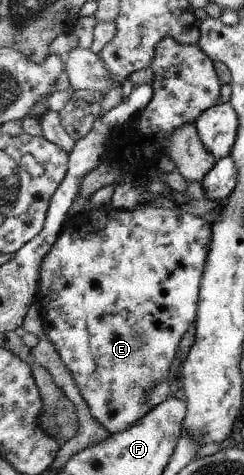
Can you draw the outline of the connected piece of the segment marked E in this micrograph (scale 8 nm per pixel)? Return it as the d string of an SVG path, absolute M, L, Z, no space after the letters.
M109 203L68 218L58 240L44 256L36 300L46 321L43 333L54 343L90 414L111 435L136 425L153 408L146 404L149 391L167 380L184 332L197 321L198 290L200 280L204 280L212 236L210 222L177 206L118 210Z

